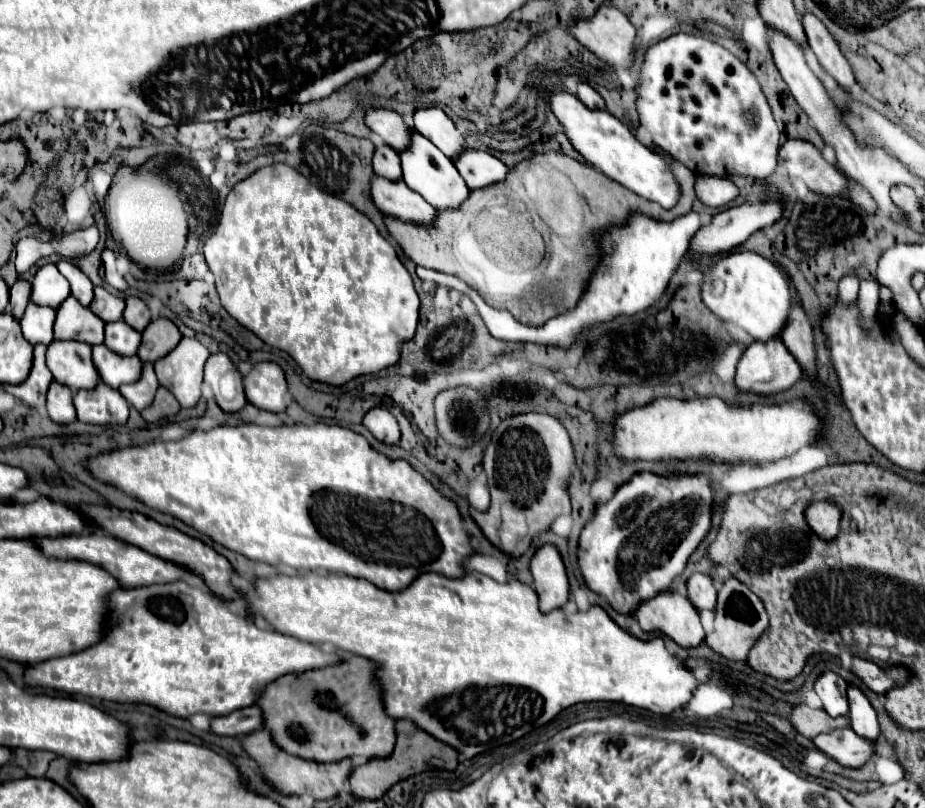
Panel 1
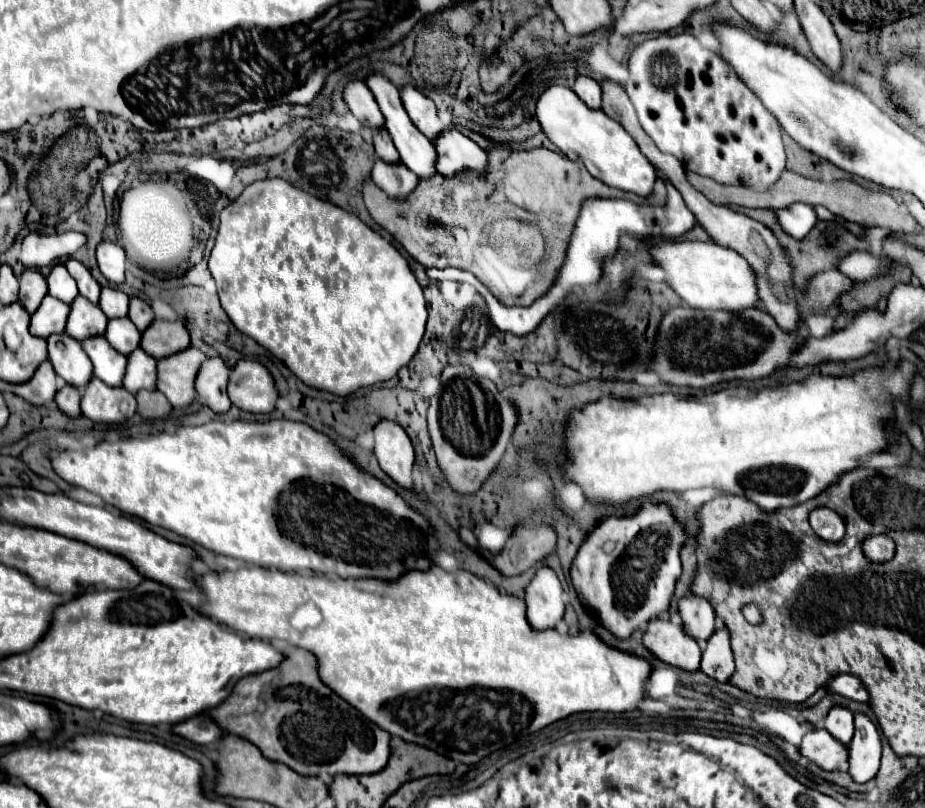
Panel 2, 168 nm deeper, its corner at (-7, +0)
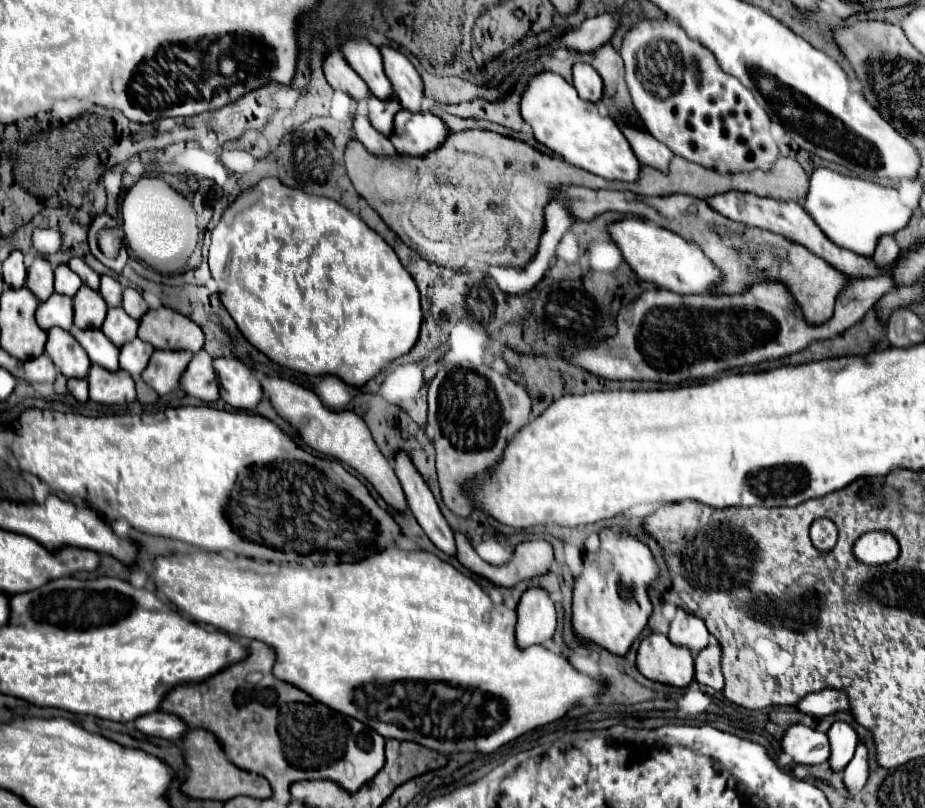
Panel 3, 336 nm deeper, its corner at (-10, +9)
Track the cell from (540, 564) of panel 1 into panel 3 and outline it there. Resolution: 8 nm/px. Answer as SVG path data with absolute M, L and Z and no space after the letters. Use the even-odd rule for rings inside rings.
M528 590L516 608L516 644L518 648L544 644L556 630L556 610L546 590Z

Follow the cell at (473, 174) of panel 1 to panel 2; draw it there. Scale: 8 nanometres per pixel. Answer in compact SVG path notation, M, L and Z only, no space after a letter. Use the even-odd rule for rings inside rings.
M455 129L441 135L435 141L435 149L439 151L439 173L445 177L457 177L465 171L473 171L483 177L489 169L487 151Z

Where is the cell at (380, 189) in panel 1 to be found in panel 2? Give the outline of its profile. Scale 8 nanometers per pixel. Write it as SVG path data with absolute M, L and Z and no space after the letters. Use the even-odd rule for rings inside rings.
M381 159L375 161L373 171L371 171L371 179L391 199L399 199L399 201L409 197L409 193L413 193L419 183L419 177L413 171L407 171L407 167L403 167L401 163L389 165Z

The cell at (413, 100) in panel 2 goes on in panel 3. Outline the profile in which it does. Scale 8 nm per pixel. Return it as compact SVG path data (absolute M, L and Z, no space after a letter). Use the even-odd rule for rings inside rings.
M380 46L380 54L382 54L386 78L390 80L394 94L398 94L402 108L410 112L420 112L424 88L422 88L422 80L416 68L412 66L412 62L402 52L390 46Z

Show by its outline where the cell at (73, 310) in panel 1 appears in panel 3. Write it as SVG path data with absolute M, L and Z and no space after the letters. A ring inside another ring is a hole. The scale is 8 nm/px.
M82 286L74 296L74 326L76 328L100 328L106 318L106 302L104 298Z

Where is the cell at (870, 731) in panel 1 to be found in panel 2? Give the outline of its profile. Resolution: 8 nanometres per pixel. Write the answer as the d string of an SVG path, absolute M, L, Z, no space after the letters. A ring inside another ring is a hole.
M855 713L855 735L851 741L849 773L857 783L873 779L879 771L881 759L881 733L877 725L865 715Z

